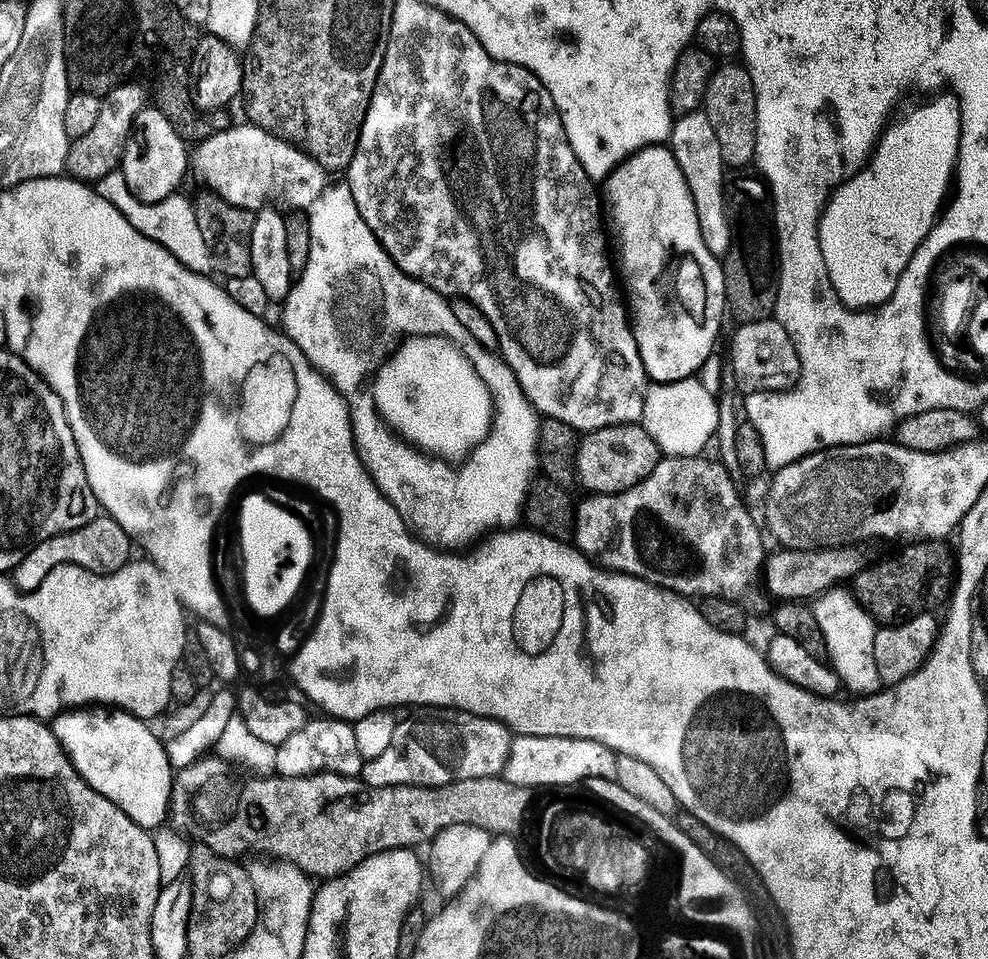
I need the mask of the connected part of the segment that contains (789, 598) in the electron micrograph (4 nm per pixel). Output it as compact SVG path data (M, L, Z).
M839 544L820 547L806 546L803 547L806 548L804 550L784 548L782 549L784 551L767 557L764 571L765 589L775 601L786 604L806 600L808 596L818 598L833 587L853 581L860 572L864 572L869 567L870 560L863 556L858 547L860 546L856 544Z

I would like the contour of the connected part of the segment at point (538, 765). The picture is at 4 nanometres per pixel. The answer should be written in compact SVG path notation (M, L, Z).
M521 736L512 743L512 754L504 767L503 779L529 790L564 790L567 784L580 784L601 776L614 780L617 753L593 740L575 740L569 736Z

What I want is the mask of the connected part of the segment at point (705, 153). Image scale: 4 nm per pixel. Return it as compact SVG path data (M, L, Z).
M703 110L683 113L683 115L675 121L670 147L672 153L676 155L678 166L690 186L690 194L696 203L696 213L698 214L702 238L706 242L708 249L710 249L714 255L718 258L723 258L728 255L728 251L734 246L734 220L733 217L728 215L726 175L724 176L724 172L726 173L726 165L724 163L724 155L722 154L722 146L718 142L718 134L714 132L714 126L710 122L710 118Z

